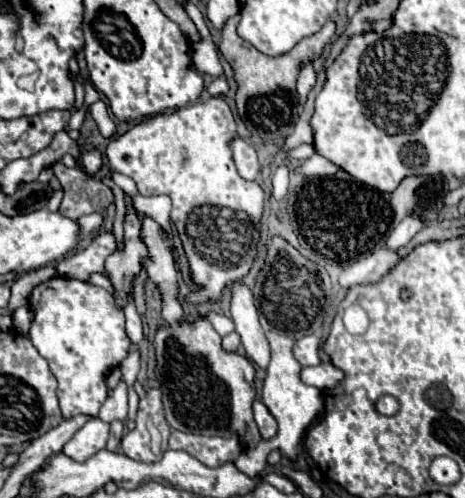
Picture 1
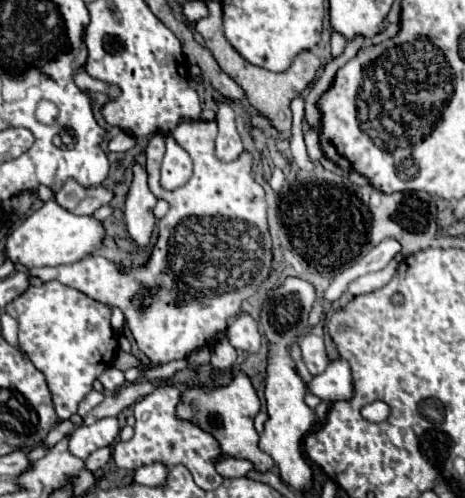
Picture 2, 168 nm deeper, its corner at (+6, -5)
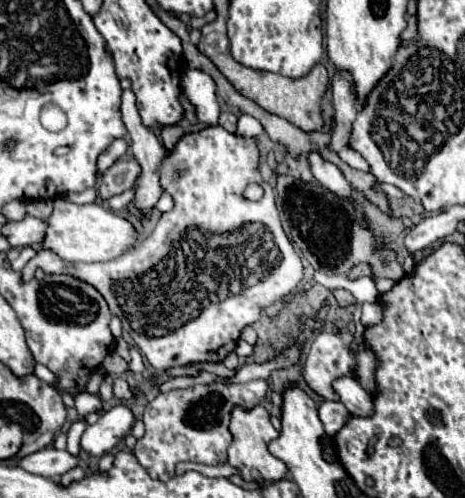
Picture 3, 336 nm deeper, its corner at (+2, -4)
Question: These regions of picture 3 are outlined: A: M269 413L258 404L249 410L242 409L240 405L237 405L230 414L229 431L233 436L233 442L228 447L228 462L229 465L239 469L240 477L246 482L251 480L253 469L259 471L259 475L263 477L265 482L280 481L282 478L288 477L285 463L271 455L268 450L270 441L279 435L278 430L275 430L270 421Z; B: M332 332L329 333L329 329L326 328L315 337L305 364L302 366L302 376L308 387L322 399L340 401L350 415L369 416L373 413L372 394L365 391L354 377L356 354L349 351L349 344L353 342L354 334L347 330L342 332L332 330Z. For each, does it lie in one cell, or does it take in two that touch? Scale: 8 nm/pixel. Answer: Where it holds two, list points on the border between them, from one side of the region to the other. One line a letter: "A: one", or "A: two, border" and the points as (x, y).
A: one
B: two, border (353, 376), (341, 375), (331, 384), (338, 400)

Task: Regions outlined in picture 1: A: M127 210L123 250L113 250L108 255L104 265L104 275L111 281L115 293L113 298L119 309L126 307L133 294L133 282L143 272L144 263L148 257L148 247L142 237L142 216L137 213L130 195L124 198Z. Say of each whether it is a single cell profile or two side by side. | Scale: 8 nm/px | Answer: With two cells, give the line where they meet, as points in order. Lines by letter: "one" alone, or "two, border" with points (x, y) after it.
A: one

